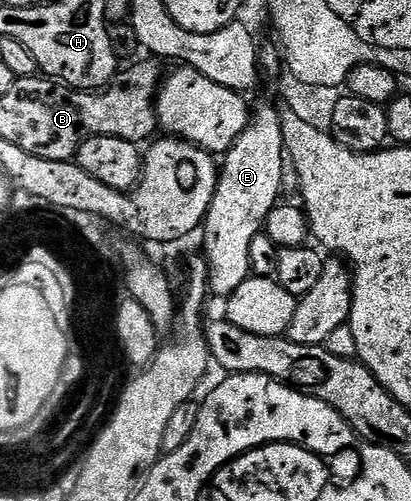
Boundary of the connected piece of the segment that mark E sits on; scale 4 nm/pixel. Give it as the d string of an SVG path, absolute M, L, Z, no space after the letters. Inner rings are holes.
M262 107L259 111L255 110L253 112L251 121L244 129L244 133L242 133L236 142L234 142L229 151L225 152L223 159L226 160L221 160L218 188L212 197L212 205L208 209L208 213L204 220L204 232L206 231L206 252L204 252L204 257L208 262L208 270L210 272L210 289L215 296L218 294L222 295L221 297L228 297L233 291L240 289L240 285L244 285L246 279L251 278L252 272L250 269L250 262L248 261L248 245L252 245L252 237L263 234L268 213L272 208L278 206L280 202L280 196L278 196L278 194L282 191L282 166L287 166L288 163L287 156L284 154L284 148L287 146L287 143L288 135L284 130L284 123L282 127L282 119L278 116L277 109L274 107Z

